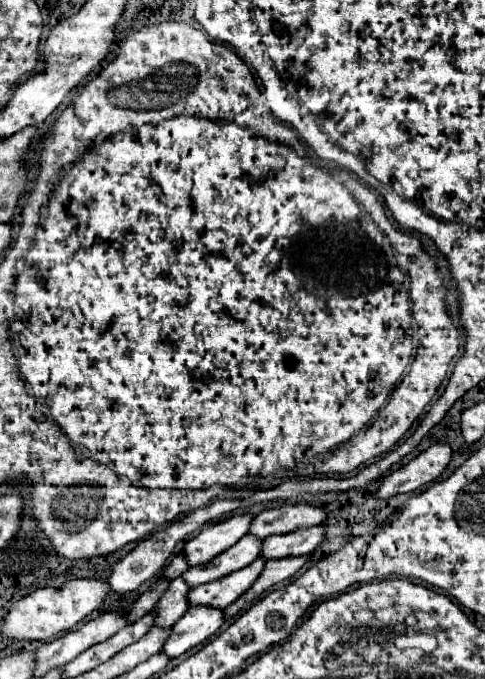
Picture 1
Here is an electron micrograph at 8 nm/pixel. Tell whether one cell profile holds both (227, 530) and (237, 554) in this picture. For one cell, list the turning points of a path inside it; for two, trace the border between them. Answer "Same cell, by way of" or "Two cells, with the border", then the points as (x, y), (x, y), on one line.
Two cells, with the border (189, 568), (210, 564), (220, 553), (226, 552), (232, 545), (238, 544), (238, 541), (242, 540), (242, 537), (245, 537), (247, 534)

